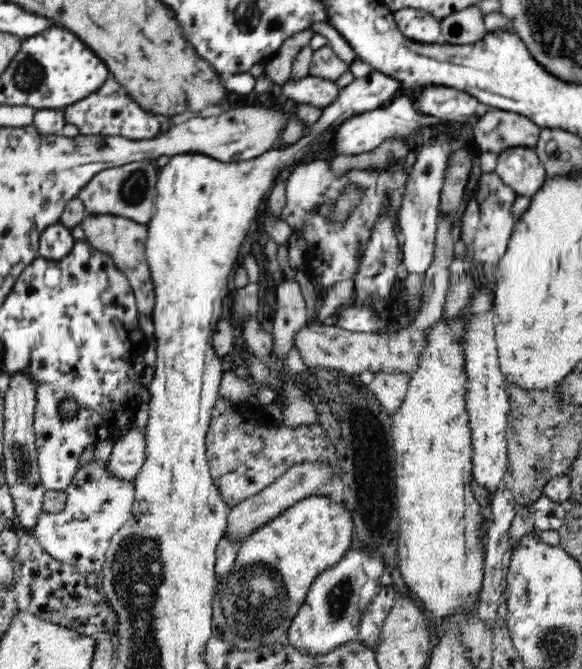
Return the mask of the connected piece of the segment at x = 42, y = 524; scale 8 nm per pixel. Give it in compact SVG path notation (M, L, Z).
M93 459L79 467L70 485L64 508L57 513L41 513L32 533L54 560L74 566L80 577L86 578L91 574L100 577L112 536L130 518L135 484L114 476L107 461Z

